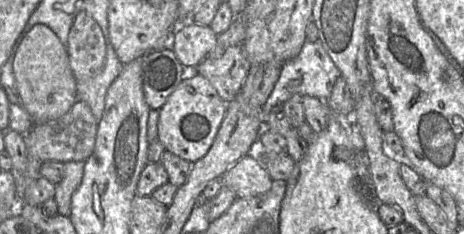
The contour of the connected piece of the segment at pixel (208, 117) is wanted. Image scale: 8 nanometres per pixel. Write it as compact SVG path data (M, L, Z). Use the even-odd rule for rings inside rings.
M204 76L186 77L159 109L157 138L165 150L194 163L211 148L225 117L227 104Z

